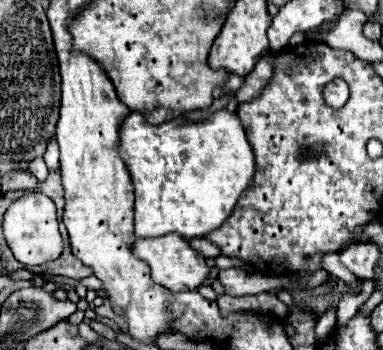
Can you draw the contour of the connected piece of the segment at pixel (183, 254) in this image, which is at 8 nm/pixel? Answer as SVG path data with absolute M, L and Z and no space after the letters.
M166 234L160 238L136 238L132 244L134 256L144 260L152 270L152 280L160 286L166 286L174 292L196 290L208 276L210 266L204 256L194 252L180 234Z

